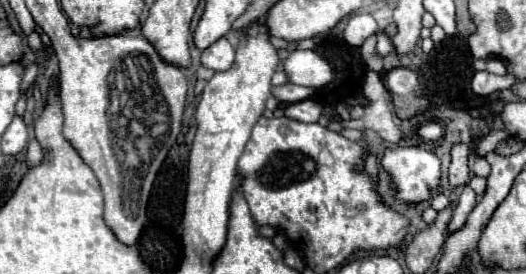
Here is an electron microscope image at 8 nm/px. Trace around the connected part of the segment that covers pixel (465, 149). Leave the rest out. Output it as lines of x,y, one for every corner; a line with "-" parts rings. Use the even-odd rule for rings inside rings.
455,144
451,148
451,164
449,164
451,186
469,184
469,154
471,148
467,144

